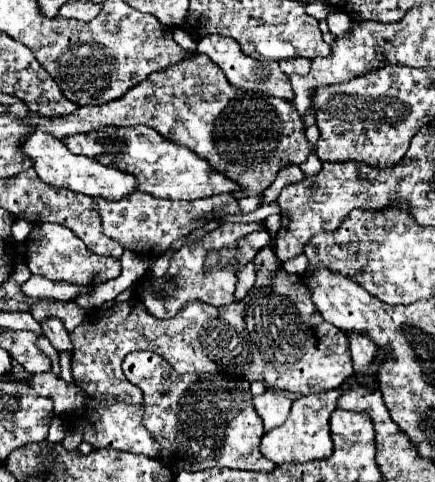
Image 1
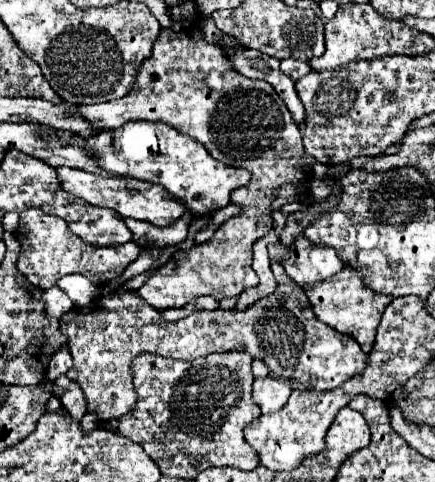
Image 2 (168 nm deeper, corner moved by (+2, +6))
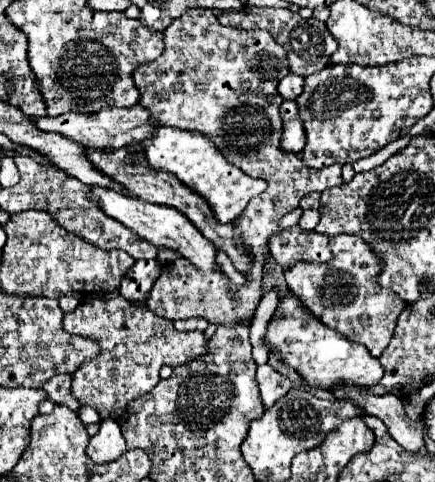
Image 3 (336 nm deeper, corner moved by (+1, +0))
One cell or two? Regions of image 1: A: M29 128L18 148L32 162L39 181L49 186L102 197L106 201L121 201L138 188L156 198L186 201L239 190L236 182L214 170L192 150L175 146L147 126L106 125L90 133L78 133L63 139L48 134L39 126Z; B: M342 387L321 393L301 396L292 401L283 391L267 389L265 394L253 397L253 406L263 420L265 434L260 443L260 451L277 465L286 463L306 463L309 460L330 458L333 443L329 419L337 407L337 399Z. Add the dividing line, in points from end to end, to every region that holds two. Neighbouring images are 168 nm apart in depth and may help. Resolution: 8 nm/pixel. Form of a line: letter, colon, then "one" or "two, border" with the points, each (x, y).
A: two, border (61, 141), (74, 153), (92, 157), (101, 163), (130, 173), (136, 179), (138, 187)
B: two, border (293, 402), (283, 422), (265, 432)

